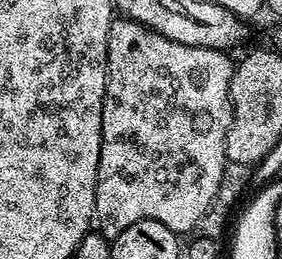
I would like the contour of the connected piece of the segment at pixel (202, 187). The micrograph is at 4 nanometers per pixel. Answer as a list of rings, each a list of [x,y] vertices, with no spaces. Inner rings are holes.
[[[118,16],[111,23],[111,31],[107,39],[107,71],[105,72],[105,98],[103,99],[103,131],[101,132],[101,150],[99,151],[99,171],[97,172],[97,186],[95,187],[95,207],[93,216],[96,228],[107,238],[118,237],[131,223],[140,221],[158,221],[163,223],[172,233],[184,235],[192,234],[196,224],[212,205],[219,181],[225,167],[225,144],[227,131],[231,127],[233,118],[233,104],[231,103],[231,75],[233,74],[234,58],[229,58],[228,52],[207,47],[187,47],[183,43],[175,43],[155,31],[151,31],[138,21],[129,17]]]

